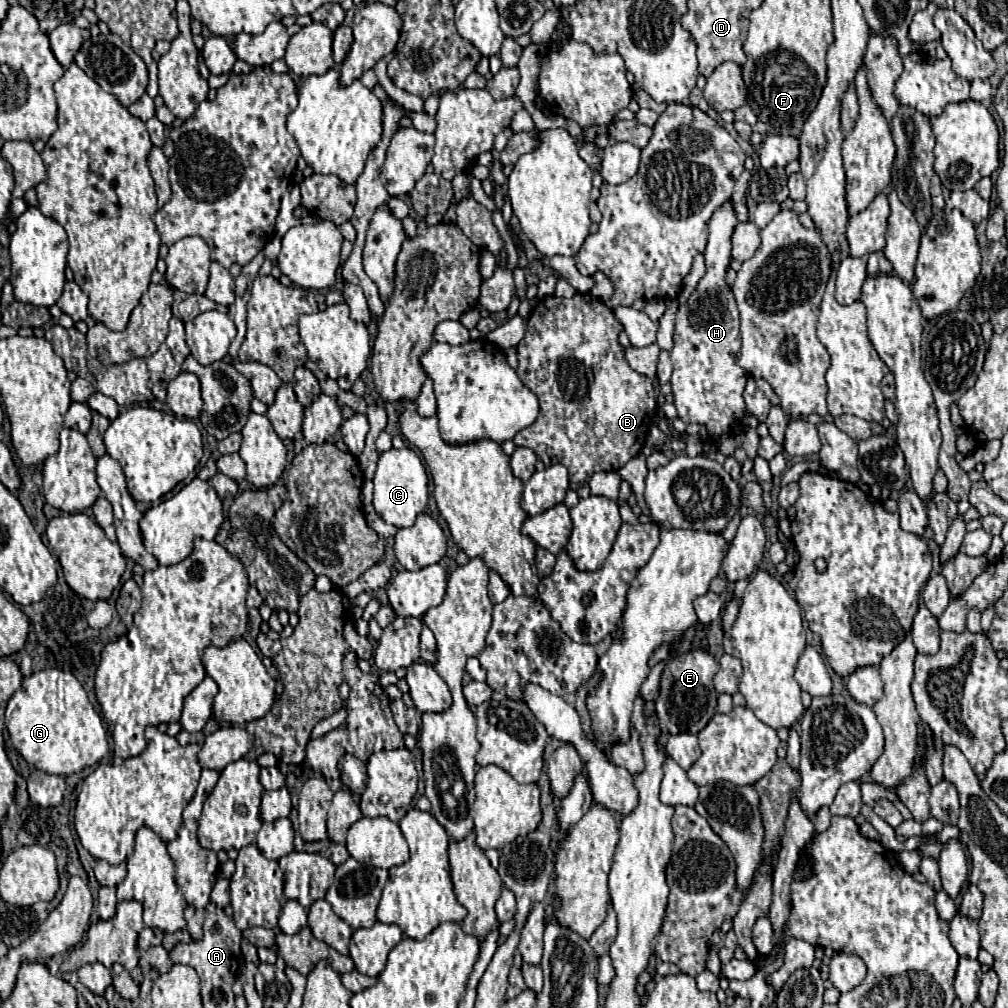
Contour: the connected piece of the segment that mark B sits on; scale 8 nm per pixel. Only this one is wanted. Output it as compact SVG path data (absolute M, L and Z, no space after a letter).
M576 293L574 297L570 299L560 299L560 297L548 297L548 299L542 299L538 301L538 305L532 309L530 313L530 319L528 319L528 327L526 327L526 335L524 339L518 343L518 377L522 379L522 383L536 393L536 397L540 399L540 417L526 429L522 429L520 433L516 433L516 437L512 439L518 447L528 447L532 449L538 459L549 467L554 463L562 463L564 467L568 467L568 473L570 473L570 481L572 483L588 483L590 477L598 471L618 471L622 469L632 457L636 457L642 447L644 447L644 441L646 441L646 435L650 431L650 425L652 425L652 419L656 415L656 393L654 393L654 383L648 379L648 377L642 377L640 373L636 373L628 363L626 363L626 357L624 357L624 347L618 343L618 335L622 331L622 323L618 323L618 319L614 319L614 313L604 305L602 299L598 297L592 297L590 293Z

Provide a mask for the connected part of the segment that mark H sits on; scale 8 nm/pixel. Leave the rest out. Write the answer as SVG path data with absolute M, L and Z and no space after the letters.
M728 199L712 215L708 227L706 275L700 279L696 291L690 295L688 303L676 313L674 349L672 359L672 393L678 417L684 423L700 423L708 429L714 441L722 433L734 433L736 425L744 415L742 391L746 385L746 371L738 365L740 357L740 331L738 331L738 309L732 291L728 289L724 275L730 263L732 233L738 225L738 213L734 201Z

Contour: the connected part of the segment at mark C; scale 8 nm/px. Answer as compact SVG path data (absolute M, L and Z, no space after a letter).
M390 449L380 455L376 475L374 475L374 499L372 505L376 513L394 527L410 527L428 503L428 475L420 457L410 449Z

